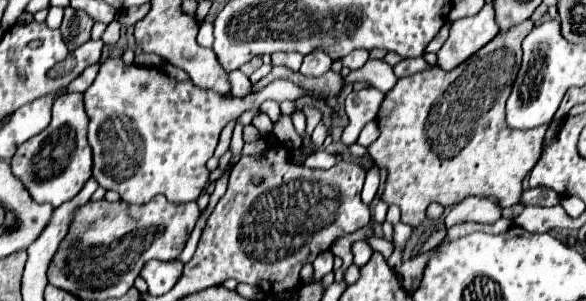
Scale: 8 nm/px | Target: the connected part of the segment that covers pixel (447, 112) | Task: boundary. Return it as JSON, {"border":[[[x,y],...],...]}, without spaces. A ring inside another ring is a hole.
{"border":[[[531,20],[515,24],[511,30],[497,34],[483,50],[451,72],[431,66],[429,70],[401,78],[395,88],[387,92],[377,114],[381,136],[369,146],[369,156],[379,168],[389,172],[383,202],[397,204],[401,208],[403,224],[413,228],[419,226],[431,202],[439,202],[447,208],[467,196],[495,196],[503,208],[521,204],[523,176],[537,164],[543,150],[545,132],[549,128],[547,124],[531,130],[511,130],[505,124],[505,102],[521,66],[521,42],[531,28]]]}

